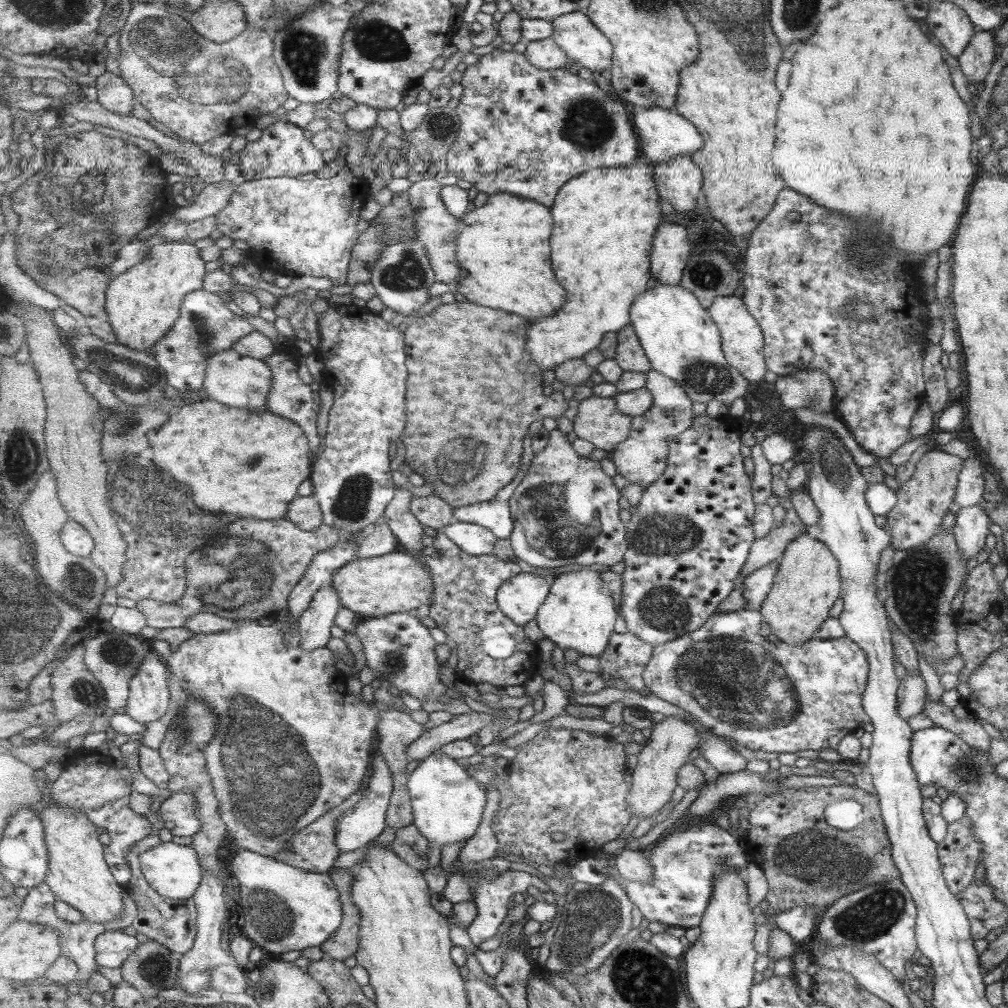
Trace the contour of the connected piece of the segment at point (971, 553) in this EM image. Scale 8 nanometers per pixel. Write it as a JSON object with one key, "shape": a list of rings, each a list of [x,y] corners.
{"shape":[[[980,502],[959,509],[955,514],[953,539],[963,559],[975,559],[984,549],[985,537],[990,534],[990,520]]]}

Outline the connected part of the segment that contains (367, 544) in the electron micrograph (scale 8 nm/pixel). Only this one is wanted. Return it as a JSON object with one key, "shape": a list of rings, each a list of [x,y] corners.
{"shape":[[[389,524],[377,525],[371,528],[361,540],[357,559],[371,559],[386,556],[400,550],[397,536]]]}

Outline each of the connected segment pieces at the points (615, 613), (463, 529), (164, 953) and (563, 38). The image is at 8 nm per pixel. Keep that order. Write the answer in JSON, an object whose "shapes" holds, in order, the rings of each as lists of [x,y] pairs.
{"shapes":[[[[585,567],[576,572],[563,573],[554,581],[536,622],[544,636],[561,650],[576,650],[583,656],[599,657],[609,648],[616,622],[620,616],[612,590],[601,580],[601,572]]],[[[456,520],[454,524],[444,528],[450,540],[472,556],[487,556],[495,553],[499,538],[479,524]]],[[[153,940],[141,943],[120,968],[122,980],[139,989],[146,1000],[157,996],[161,989],[165,990],[175,985],[179,971],[180,956],[170,951],[162,942]]],[[[586,12],[561,15],[552,23],[552,37],[571,60],[577,60],[577,66],[585,67],[591,73],[610,70],[614,56],[612,41],[597,28]]]]}

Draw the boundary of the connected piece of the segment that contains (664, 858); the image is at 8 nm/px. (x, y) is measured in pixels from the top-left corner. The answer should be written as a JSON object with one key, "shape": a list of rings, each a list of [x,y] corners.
{"shape":[[[684,818],[649,848],[647,856],[654,866],[655,878],[651,882],[626,882],[630,899],[649,921],[684,929],[702,925],[717,873],[735,869],[746,875],[751,863],[747,862],[745,850],[739,845],[739,837],[731,836],[715,823],[685,822]]]}

